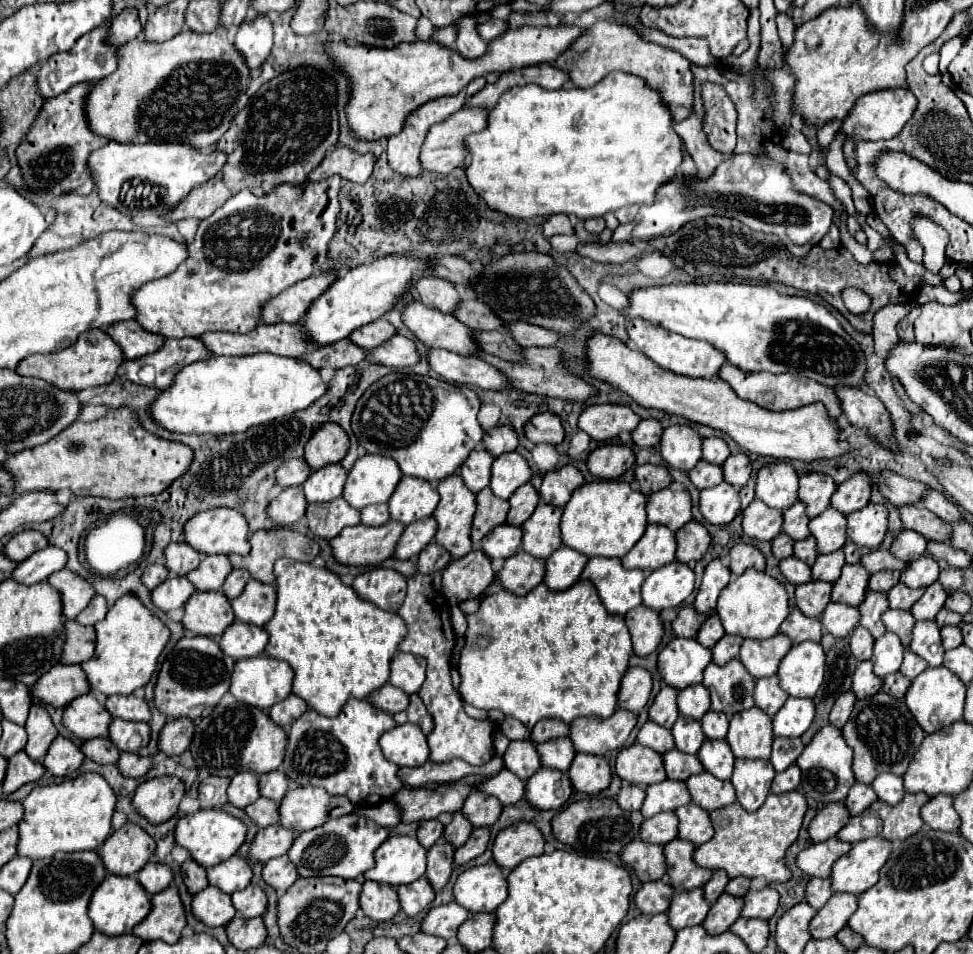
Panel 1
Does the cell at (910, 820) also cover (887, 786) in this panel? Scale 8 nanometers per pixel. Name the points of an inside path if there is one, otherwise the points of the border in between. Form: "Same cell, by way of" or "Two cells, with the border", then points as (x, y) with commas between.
Two cells, with the border (877, 799), (888, 806), (895, 806), (907, 793)

